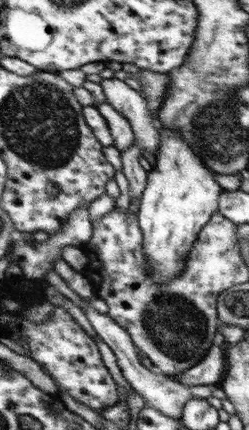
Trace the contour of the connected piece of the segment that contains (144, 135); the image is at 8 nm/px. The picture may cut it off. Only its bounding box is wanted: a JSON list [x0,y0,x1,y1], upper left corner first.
[100,77,160,155]

